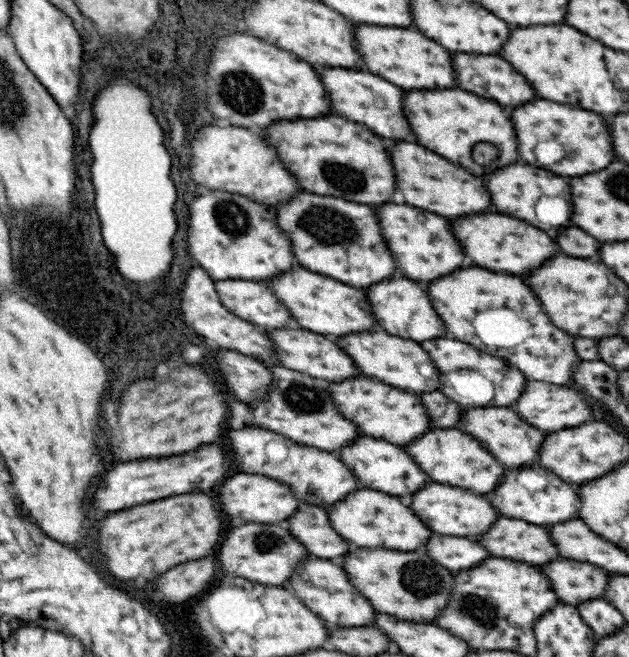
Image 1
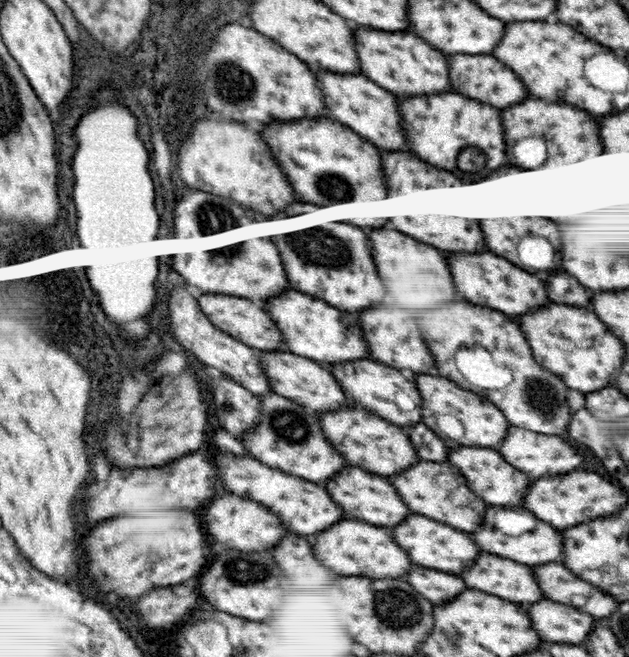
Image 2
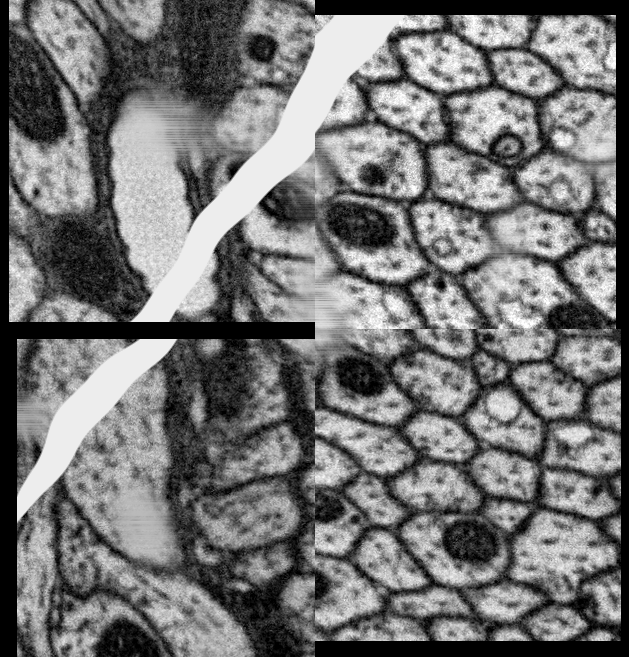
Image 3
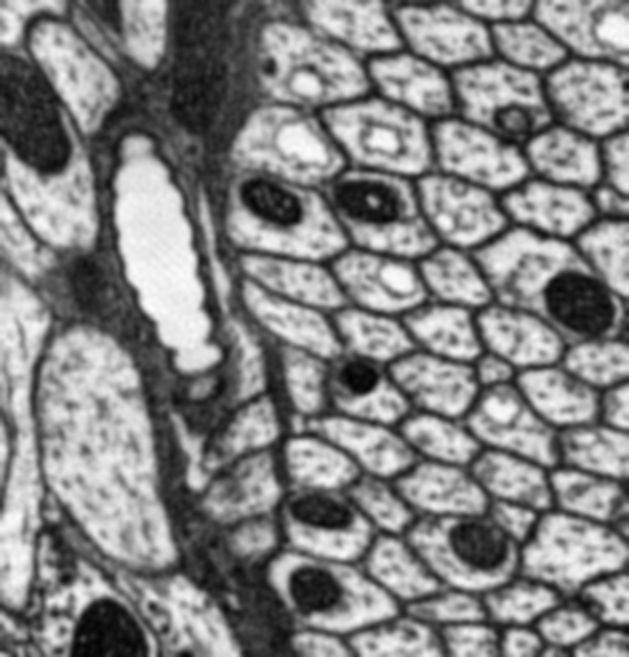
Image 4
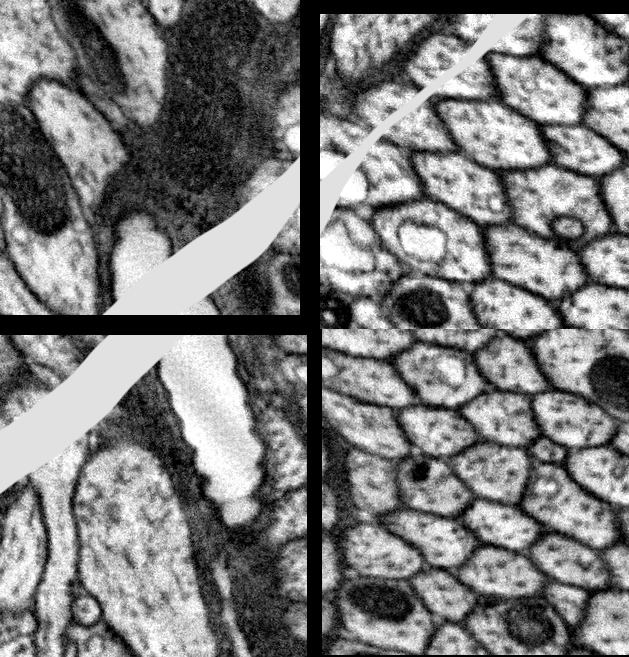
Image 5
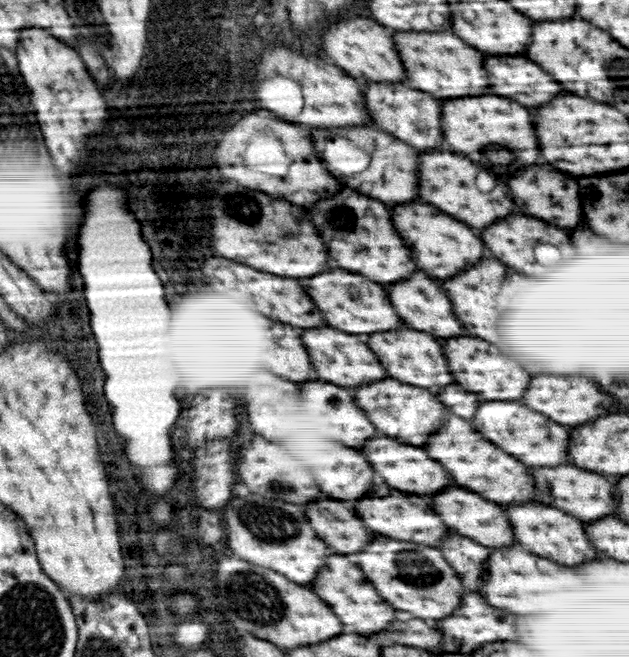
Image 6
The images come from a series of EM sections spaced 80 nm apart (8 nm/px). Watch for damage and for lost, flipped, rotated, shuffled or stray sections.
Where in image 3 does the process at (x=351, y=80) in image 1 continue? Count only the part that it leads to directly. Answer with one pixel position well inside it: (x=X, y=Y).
(x=401, y=105)

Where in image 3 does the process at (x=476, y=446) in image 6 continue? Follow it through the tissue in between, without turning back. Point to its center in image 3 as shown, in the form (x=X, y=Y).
(x=526, y=434)

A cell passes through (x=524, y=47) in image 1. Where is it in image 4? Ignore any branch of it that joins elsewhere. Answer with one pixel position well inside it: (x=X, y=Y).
(x=570, y=12)

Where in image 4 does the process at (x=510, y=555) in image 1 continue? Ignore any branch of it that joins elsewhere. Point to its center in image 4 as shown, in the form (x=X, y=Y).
(x=583, y=495)

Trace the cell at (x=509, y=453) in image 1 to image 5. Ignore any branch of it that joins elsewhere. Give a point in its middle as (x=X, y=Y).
(x=607, y=475)

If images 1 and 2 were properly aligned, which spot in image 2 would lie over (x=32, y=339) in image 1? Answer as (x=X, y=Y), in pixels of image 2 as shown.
(x=9, y=346)

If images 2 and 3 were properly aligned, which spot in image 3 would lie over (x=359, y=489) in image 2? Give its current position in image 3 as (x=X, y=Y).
(x=422, y=429)

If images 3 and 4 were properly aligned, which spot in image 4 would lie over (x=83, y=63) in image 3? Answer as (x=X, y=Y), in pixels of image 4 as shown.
(x=77, y=79)

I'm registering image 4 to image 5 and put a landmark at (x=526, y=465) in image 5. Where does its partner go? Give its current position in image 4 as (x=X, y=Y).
(x=482, y=382)

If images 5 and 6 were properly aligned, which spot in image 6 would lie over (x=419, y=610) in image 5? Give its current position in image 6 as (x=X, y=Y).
(x=298, y=536)

